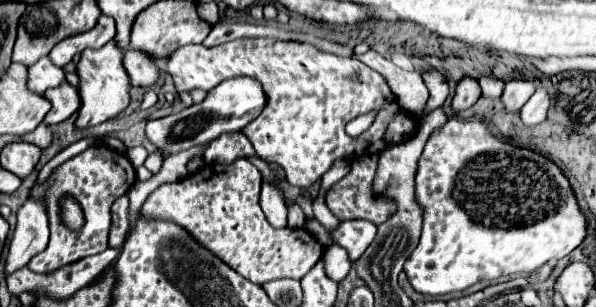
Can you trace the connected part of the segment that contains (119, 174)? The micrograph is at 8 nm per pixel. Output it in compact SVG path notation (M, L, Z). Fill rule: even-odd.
M104 142L90 146L88 150L80 152L78 156L70 158L68 162L64 162L56 170L52 170L52 174L48 176L48 180L44 184L36 184L32 188L34 196L42 196L42 194L46 196L52 234L50 234L48 248L42 254L38 254L36 258L32 258L28 268L36 274L50 274L50 272L58 270L60 266L78 262L80 258L86 258L86 256L100 254L104 248L108 248L108 232L110 232L110 222L112 222L110 206L116 198L128 194L128 190L132 188L134 182L136 182L136 170L134 170L132 162L128 160L128 156L124 152L112 150ZM64 196L72 196L80 204L80 208L84 212L84 228L70 230L62 222L60 200Z

